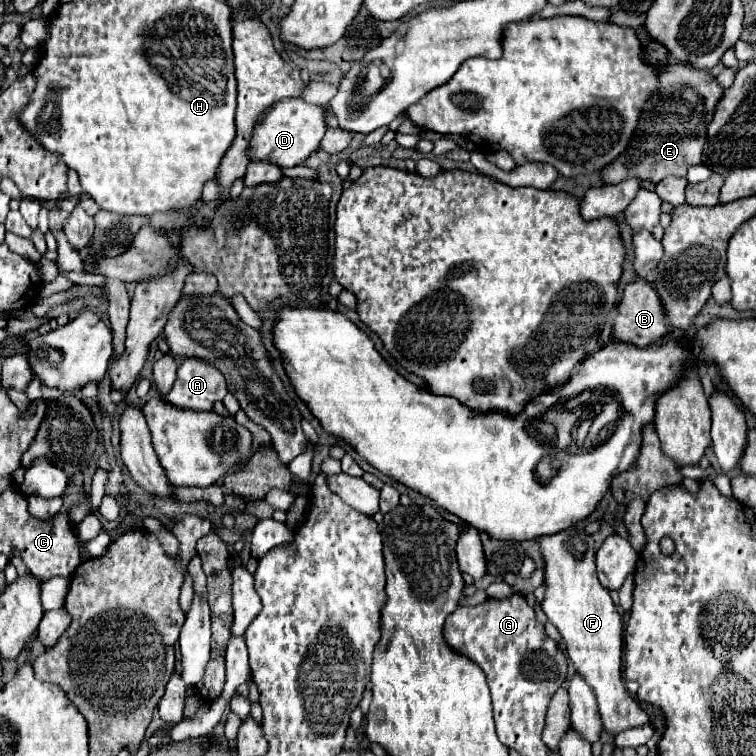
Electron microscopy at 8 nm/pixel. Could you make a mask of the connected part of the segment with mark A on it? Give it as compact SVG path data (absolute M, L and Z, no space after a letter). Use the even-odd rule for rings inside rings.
M189 356L179 366L177 380L163 400L179 410L213 410L213 402L227 394L225 376L209 360Z

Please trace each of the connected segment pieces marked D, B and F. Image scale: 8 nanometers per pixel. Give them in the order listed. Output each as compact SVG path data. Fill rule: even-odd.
M283 98L281 102L273 104L255 126L251 138L251 160L265 158L283 168L305 162L313 152L319 150L319 142L325 136L327 130L325 114L327 114L325 106L307 104L303 98Z
M637 280L627 284L625 288L625 296L621 300L621 304L617 306L617 320L613 326L613 336L621 342L629 342L635 346L649 346L653 342L659 342L661 336L667 336L671 332L671 326L667 324L667 314L663 308L663 302L659 298L659 292L655 290L655 286L647 280Z
M583 526L563 530L553 536L539 538L543 558L545 558L545 584L547 594L541 602L543 612L549 622L561 632L567 656L573 662L577 674L593 688L599 704L599 714L605 730L617 736L623 730L647 724L649 716L641 704L631 698L621 676L621 646L623 646L623 620L613 604L609 590L601 586L595 572L595 544ZM627 700L627 712L623 712L623 702Z

